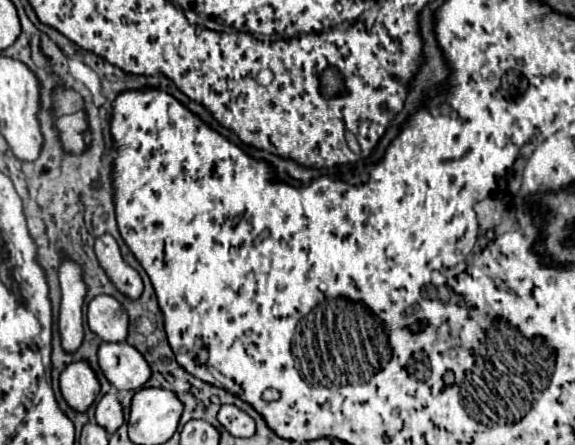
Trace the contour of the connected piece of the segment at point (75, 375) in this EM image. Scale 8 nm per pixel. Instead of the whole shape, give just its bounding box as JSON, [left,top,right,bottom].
[59,360,101,412]

